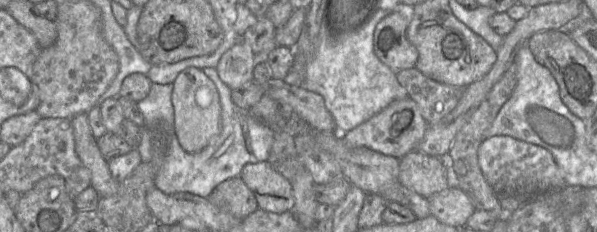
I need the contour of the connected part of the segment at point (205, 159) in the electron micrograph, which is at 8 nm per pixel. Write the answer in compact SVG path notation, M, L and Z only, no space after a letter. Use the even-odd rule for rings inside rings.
M204 68L204 73L214 82L221 105L221 130L211 142L196 153L186 152L178 138L173 137L163 163L155 178L155 186L166 194L188 192L208 198L214 188L221 182L238 177L248 163L259 160L249 148L248 118L249 110L238 107L231 99L232 90L220 79L216 68Z

